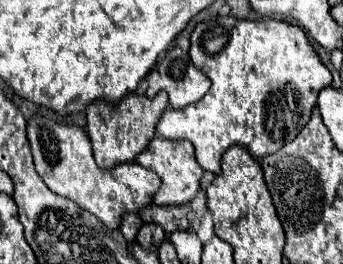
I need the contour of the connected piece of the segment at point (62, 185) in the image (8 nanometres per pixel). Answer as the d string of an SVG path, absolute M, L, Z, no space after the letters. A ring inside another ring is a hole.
M36 113L28 121L28 141L32 147L34 167L46 187L90 211L100 223L106 225L108 231L122 227L124 213L140 213L150 207L152 195L160 189L160 177L152 169L144 169L138 163L124 163L112 171L100 169L94 163L90 139L80 127L62 125Z

